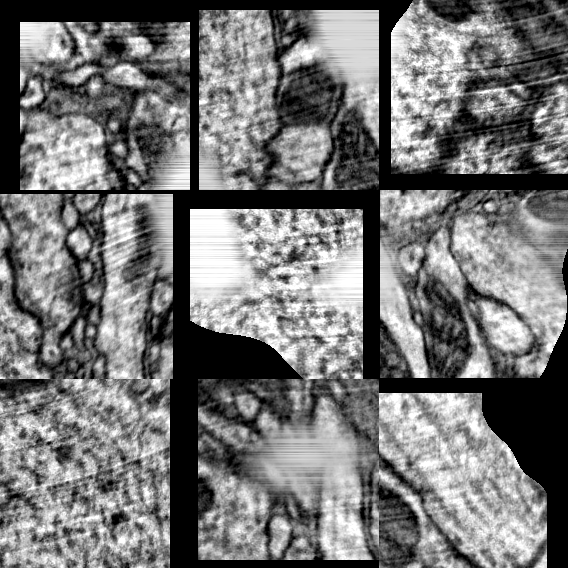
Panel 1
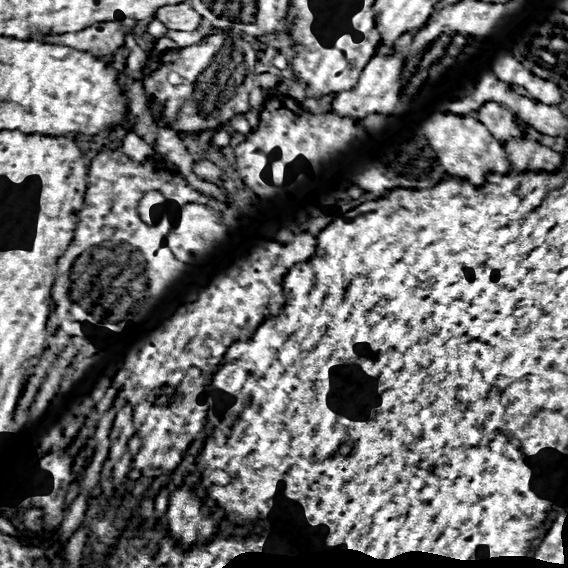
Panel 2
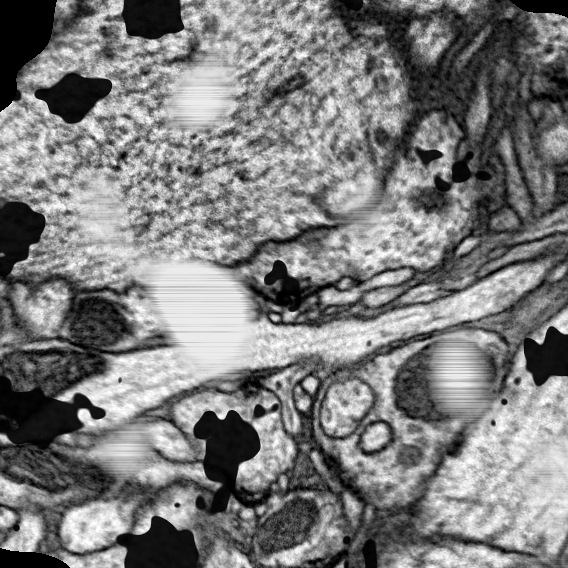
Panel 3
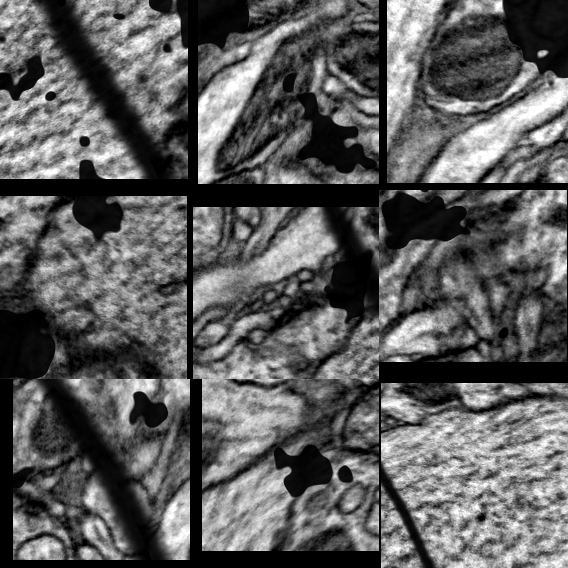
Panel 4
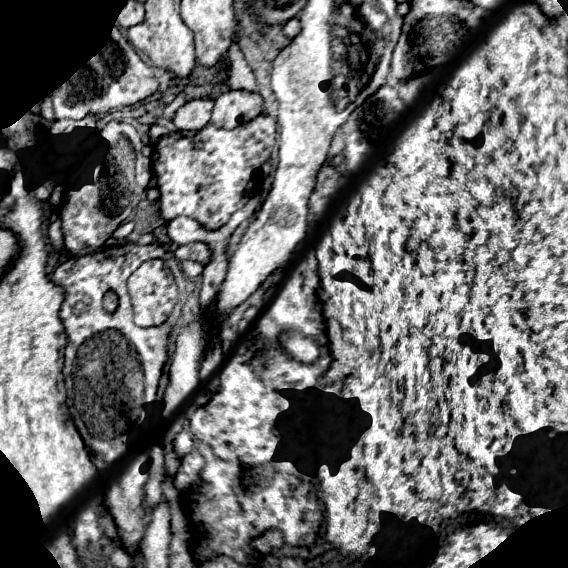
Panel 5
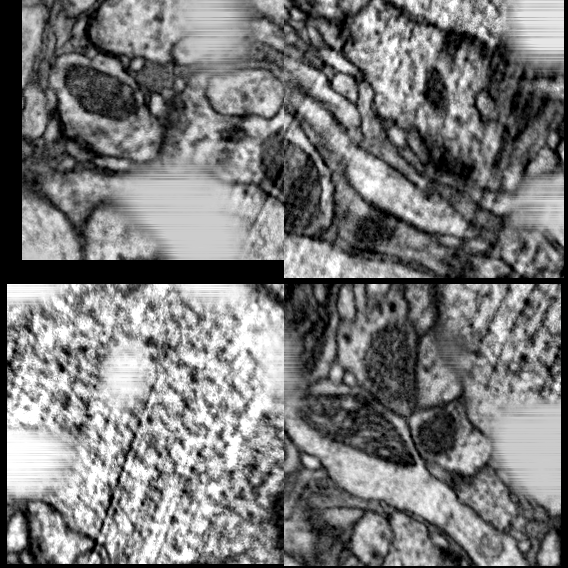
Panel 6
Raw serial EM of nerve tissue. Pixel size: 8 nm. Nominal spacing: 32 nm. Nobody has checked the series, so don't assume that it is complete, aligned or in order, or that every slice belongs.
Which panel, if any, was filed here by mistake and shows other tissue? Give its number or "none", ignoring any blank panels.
none

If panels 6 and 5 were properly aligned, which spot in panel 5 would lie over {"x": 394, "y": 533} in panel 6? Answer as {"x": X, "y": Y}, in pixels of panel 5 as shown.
{"x": 250, "y": 126}

